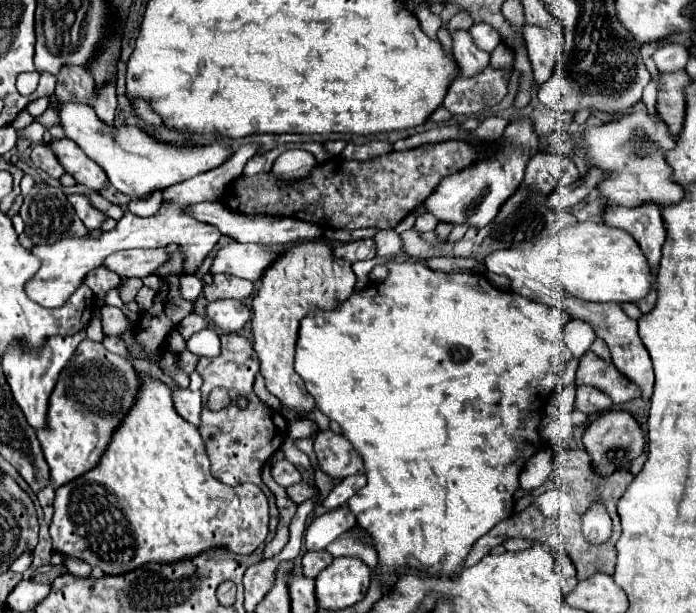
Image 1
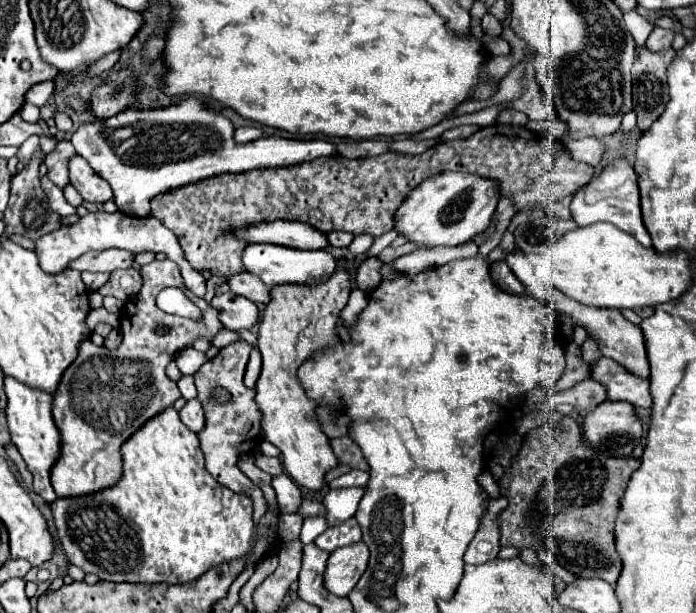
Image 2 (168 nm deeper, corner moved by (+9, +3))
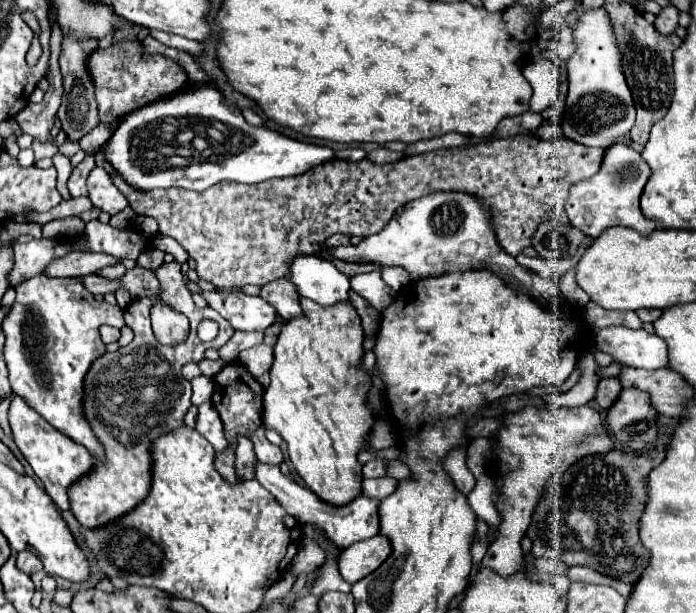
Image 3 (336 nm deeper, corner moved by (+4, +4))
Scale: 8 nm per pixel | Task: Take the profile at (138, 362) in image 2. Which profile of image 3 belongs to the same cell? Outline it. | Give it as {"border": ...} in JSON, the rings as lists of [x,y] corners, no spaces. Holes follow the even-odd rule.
{"border":[[[164,262],[154,270],[154,274],[160,280],[160,294],[156,298],[166,306],[182,312],[190,320],[190,336],[186,342],[176,346],[160,344],[154,338],[150,326],[152,298],[134,300],[124,310],[126,324],[134,330],[134,340],[116,352],[104,352],[92,362],[84,378],[82,410],[86,422],[90,424],[90,428],[94,428],[98,442],[102,442],[104,458],[94,460],[94,474],[90,474],[90,478],[82,478],[82,482],[74,482],[68,494],[70,510],[86,528],[104,526],[106,522],[112,522],[118,516],[130,512],[140,500],[146,498],[150,488],[148,446],[156,436],[182,426],[184,414],[190,408],[192,388],[190,382],[182,378],[180,368],[188,362],[200,362],[206,348],[220,348],[234,334],[230,322],[226,322],[218,312],[214,312],[210,306],[198,308],[192,302],[190,290],[184,286],[184,276],[178,262]],[[202,318],[212,318],[220,326],[220,332],[212,340],[212,344],[202,342],[196,334],[196,326]]]}

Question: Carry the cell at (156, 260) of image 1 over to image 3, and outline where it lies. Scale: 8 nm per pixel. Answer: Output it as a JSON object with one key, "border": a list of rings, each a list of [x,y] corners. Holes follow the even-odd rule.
{"border":[[[70,252],[62,258],[56,258],[46,266],[48,276],[88,276],[98,272],[100,268],[118,264],[120,260],[110,254],[96,254],[96,252]]]}

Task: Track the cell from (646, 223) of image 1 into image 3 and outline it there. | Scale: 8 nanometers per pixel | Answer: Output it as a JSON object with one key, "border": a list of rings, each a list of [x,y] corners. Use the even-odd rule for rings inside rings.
{"border":[[[616,144],[608,148],[598,174],[572,186],[570,198],[566,200],[566,212],[570,224],[582,230],[590,238],[596,238],[602,230],[610,226],[628,226],[640,232],[642,236],[652,234],[658,228],[658,224],[646,220],[644,214],[640,212],[640,194],[644,190],[648,176],[650,176],[650,168],[636,150],[624,144]]]}

